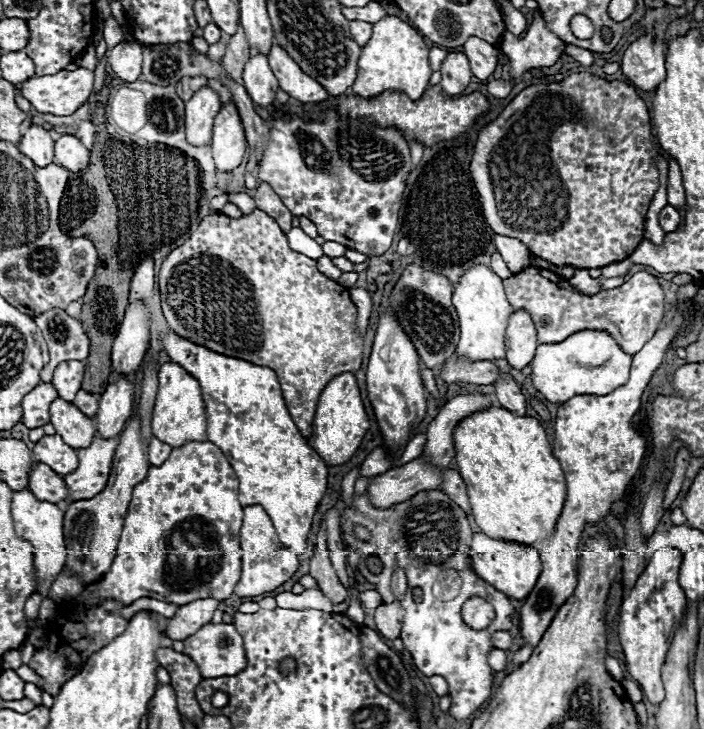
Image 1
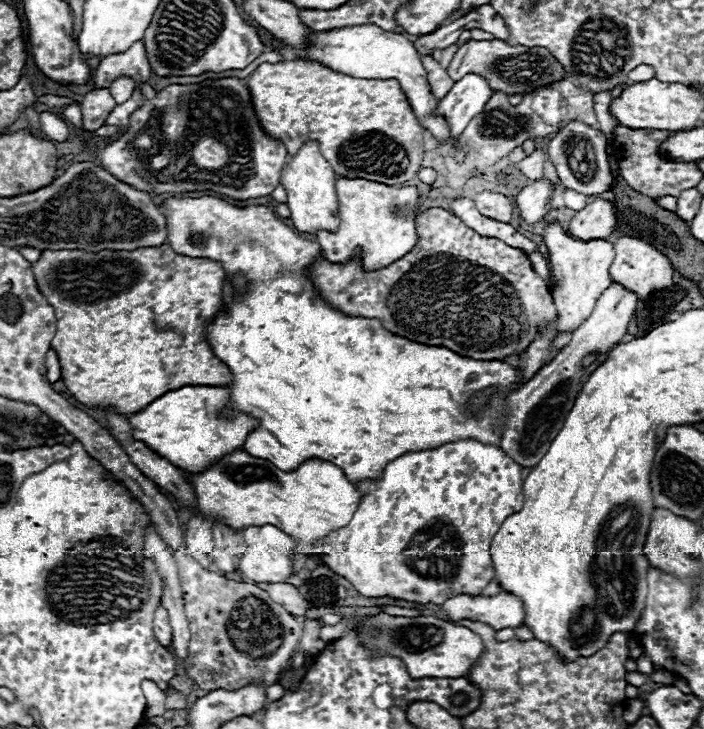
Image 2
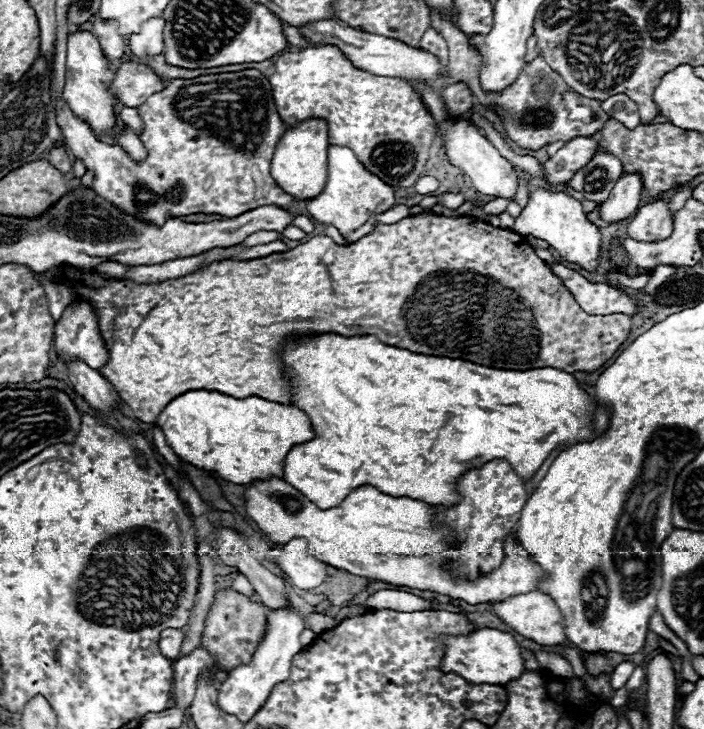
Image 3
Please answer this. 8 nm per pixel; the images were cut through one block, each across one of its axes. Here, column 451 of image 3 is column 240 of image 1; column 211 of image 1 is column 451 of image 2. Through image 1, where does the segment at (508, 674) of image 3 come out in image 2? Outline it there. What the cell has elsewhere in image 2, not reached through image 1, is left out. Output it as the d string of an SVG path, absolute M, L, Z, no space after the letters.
M352 616L350 626L346 630L358 630L360 642L364 648L374 650L376 654L392 654L404 662L408 674L414 680L420 678L462 678L468 674L470 666L478 660L484 650L484 642L478 634L464 626L450 624L436 616Z

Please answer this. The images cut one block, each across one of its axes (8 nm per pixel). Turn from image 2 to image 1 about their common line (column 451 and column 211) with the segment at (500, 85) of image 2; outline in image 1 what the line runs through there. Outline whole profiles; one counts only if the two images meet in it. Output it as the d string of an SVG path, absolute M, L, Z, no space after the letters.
M146 44L142 46L144 64L142 74L156 86L176 84L182 76L218 76L224 78L228 72L220 62L210 62L208 56L194 52L190 44Z

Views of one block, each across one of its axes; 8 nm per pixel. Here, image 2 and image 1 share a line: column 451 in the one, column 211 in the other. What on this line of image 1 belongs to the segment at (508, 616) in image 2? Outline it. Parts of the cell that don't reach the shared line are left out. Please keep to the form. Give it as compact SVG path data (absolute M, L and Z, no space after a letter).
M202 598L180 606L174 618L170 618L168 622L166 636L172 640L186 640L194 632L198 632L198 628L212 620L212 614L218 608L218 604L220 602L214 598Z

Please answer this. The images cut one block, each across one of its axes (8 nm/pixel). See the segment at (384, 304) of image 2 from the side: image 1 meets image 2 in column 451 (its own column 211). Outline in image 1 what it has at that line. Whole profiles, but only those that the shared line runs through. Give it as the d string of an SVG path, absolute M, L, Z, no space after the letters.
M262 210L242 218L228 218L218 212L208 214L198 230L168 254L158 274L158 286L164 316L178 336L218 354L244 358L276 372L288 412L306 438L312 434L318 396L326 384L338 374L356 372L362 364L364 336L356 328L356 306L348 290L322 276L316 270L316 260L290 250L286 234Z

